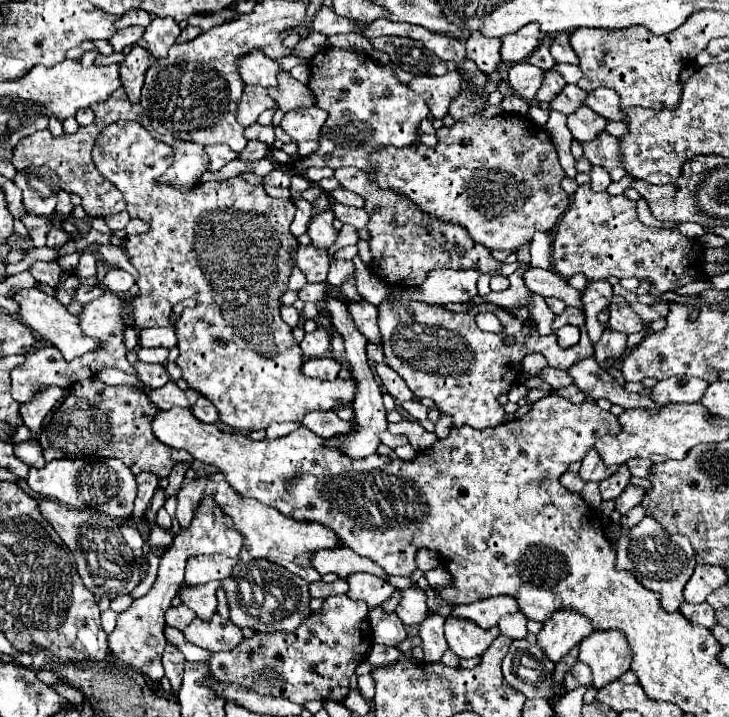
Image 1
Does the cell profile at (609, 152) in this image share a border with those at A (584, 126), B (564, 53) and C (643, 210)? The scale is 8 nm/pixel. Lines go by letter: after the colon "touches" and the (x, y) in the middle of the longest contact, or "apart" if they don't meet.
A: touches (594, 137)
B: apart
C: apart

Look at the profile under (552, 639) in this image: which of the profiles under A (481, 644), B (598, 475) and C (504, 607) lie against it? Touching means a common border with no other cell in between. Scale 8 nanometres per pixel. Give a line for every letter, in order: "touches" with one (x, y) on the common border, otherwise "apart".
A: apart
B: apart
C: apart

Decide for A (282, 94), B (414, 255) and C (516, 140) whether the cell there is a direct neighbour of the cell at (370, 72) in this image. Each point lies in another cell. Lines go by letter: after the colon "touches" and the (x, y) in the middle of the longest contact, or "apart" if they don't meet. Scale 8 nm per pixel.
A: touches (312, 92)
B: touches (353, 167)
C: touches (386, 146)

